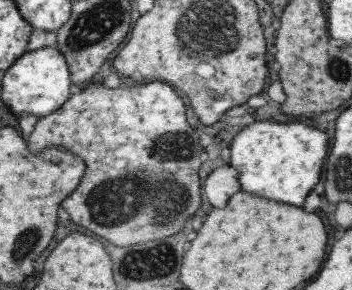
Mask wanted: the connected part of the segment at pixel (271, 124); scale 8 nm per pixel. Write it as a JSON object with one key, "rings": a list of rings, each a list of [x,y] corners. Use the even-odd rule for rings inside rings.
{"rings":[[[254,121],[241,128],[234,135],[230,143],[229,166],[236,170],[236,178],[240,184],[240,190],[270,198],[274,202],[284,202],[292,206],[302,206],[304,198],[312,190],[312,186],[318,182],[322,164],[328,152],[328,136],[322,132],[326,130],[324,123],[303,124],[300,121],[290,123],[278,123],[278,121]]]}

